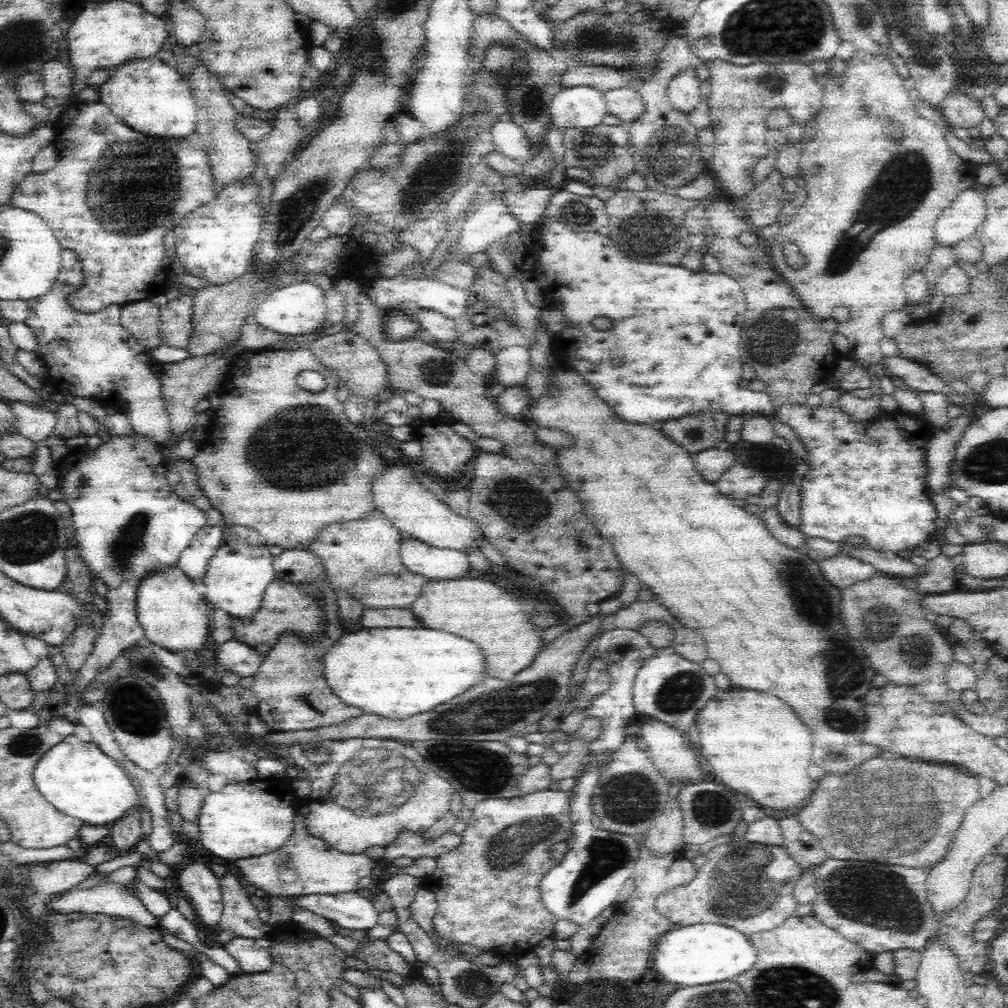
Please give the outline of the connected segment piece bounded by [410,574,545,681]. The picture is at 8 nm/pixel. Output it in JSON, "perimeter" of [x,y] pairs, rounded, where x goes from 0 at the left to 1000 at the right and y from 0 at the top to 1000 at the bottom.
{"perimeter":[[[468,569],[450,575],[427,575],[407,604],[419,621],[435,623],[468,635],[480,647],[482,669],[505,676],[514,667],[522,665],[541,643],[526,617],[522,601],[512,593],[496,585],[492,579],[480,577],[478,572]]]}

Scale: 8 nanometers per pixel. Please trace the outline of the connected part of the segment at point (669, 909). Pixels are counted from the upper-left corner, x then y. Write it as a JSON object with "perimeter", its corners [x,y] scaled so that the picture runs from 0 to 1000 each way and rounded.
{"perimeter":[[[737,831],[705,841],[688,873],[655,888],[650,900],[669,918],[717,917],[743,930],[770,921],[789,908],[792,896],[787,881],[796,866],[775,838],[749,836]]]}

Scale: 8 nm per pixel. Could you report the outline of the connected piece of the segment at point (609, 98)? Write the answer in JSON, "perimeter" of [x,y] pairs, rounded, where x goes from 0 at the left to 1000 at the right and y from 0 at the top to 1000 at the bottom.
{"perimeter":[[[631,85],[611,87],[598,91],[601,99],[603,114],[611,115],[621,123],[635,119],[641,111],[637,96]]]}

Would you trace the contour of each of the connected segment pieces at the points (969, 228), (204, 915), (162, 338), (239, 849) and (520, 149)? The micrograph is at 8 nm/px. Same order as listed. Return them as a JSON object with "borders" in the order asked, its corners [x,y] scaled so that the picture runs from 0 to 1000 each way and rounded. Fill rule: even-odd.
{"borders":[[[[964,185],[952,190],[929,217],[927,230],[932,244],[945,245],[967,232],[979,213],[978,186]]],[[[188,851],[180,863],[177,881],[185,885],[185,891],[194,904],[201,920],[215,919],[221,906],[221,893],[217,872],[210,862],[197,851]]],[[[184,292],[158,306],[158,339],[171,345],[185,345],[191,331],[192,293]]],[[[226,776],[218,785],[208,785],[193,815],[196,818],[197,835],[222,856],[258,849],[280,841],[290,829],[295,805],[288,795],[278,791],[278,781],[275,778],[275,785],[268,788],[250,780],[250,776]]],[[[496,119],[486,131],[491,149],[498,154],[516,162],[528,158],[530,148],[522,137],[518,126],[514,126],[508,121]]]]}

